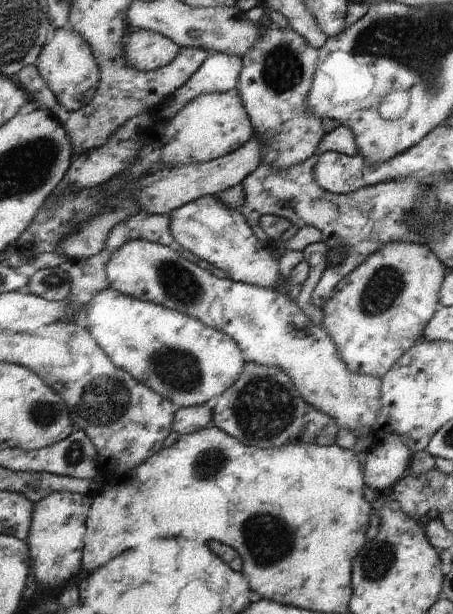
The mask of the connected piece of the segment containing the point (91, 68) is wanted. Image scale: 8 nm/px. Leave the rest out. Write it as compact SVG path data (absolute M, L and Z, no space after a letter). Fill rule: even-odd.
M55 29L50 43L44 44L42 51L38 54L35 66L39 69L42 79L46 81L48 89L52 91L56 101L69 112L88 107L91 97L100 81L98 65L94 61L94 54L90 46L78 35L76 31L66 29Z

